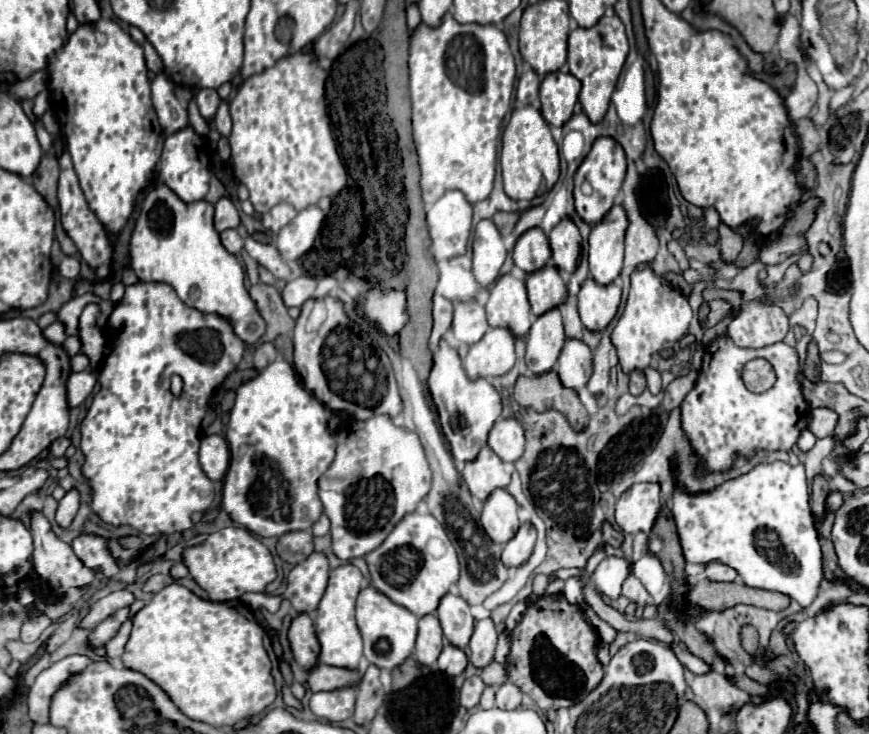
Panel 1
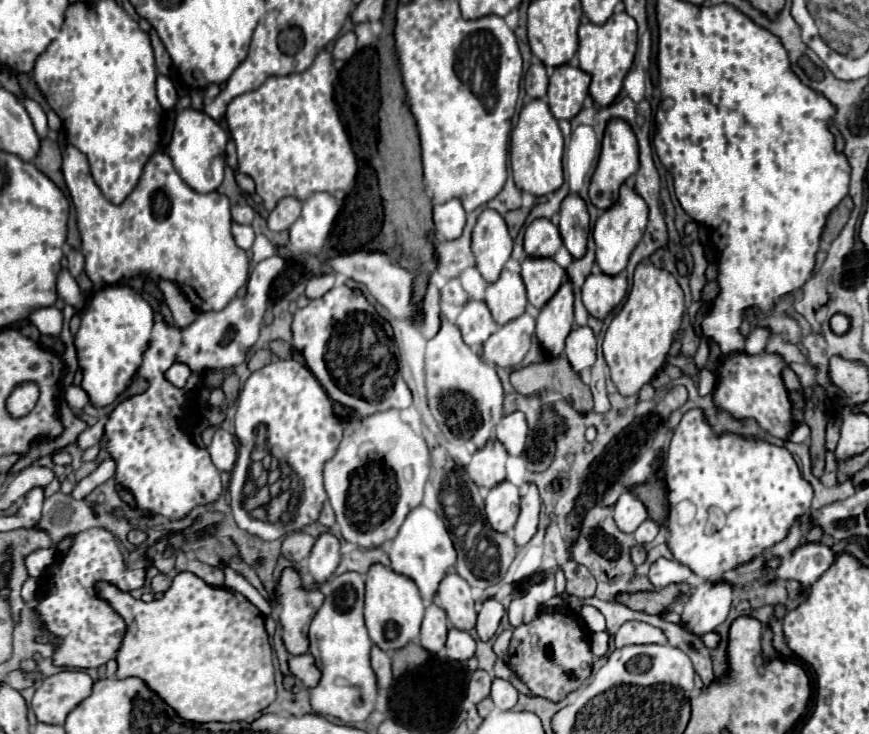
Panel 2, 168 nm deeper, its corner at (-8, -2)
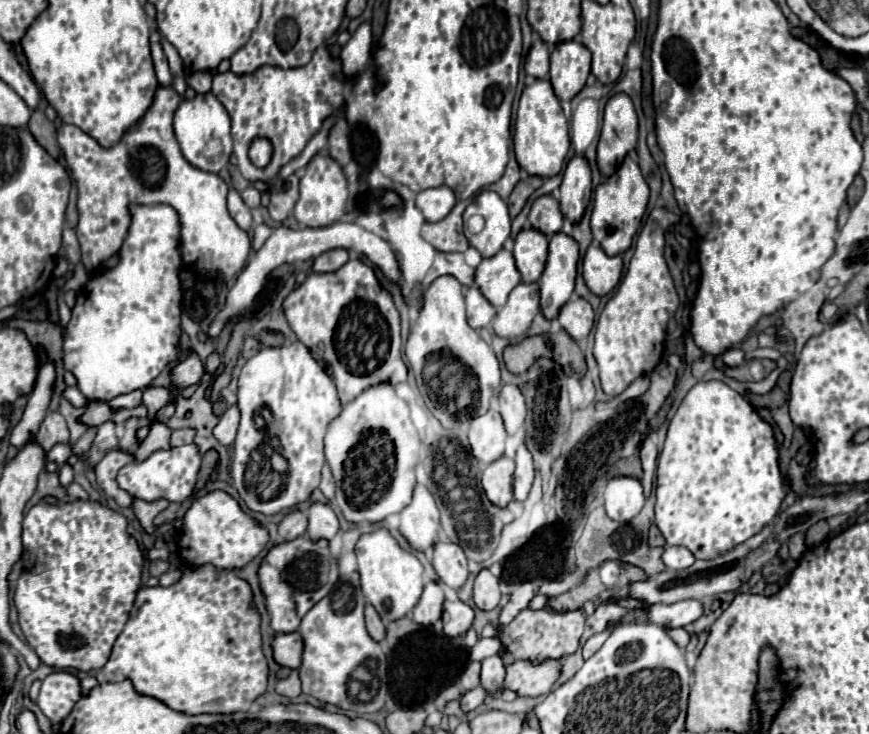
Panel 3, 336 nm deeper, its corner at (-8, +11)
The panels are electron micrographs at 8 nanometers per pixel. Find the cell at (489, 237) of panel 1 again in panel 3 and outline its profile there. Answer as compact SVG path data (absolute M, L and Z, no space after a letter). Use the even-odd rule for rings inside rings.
M485 189L469 203L469 207L463 213L463 221L469 221L471 215L481 215L485 219L485 229L473 235L467 231L465 225L465 237L469 245L475 247L483 257L495 255L511 233L511 219L505 201L495 191Z

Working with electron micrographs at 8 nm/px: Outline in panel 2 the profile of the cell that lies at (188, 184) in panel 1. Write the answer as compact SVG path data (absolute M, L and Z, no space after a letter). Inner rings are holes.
M185 108L175 118L173 138L169 144L169 158L173 160L175 170L191 190L207 194L215 192L223 182L225 144L227 144L227 132L215 120L211 120L205 112Z

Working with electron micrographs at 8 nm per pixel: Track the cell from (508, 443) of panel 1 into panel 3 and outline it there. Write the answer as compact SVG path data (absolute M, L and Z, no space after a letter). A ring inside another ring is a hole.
M503 385L499 391L499 413L509 435L515 435L525 421L525 397L517 385Z

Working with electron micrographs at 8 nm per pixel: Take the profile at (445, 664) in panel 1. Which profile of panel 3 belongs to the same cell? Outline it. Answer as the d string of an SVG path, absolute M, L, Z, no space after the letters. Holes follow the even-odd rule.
M461 599L457 601L445 601L443 605L443 631L445 635L457 637L463 635L473 623L473 609L463 603Z

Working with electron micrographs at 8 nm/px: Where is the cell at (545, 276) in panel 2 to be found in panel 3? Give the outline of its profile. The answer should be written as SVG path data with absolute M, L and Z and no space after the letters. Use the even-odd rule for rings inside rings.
M533 227L521 229L519 235L515 237L513 257L521 273L521 279L525 283L537 281L547 261L547 235L543 235Z

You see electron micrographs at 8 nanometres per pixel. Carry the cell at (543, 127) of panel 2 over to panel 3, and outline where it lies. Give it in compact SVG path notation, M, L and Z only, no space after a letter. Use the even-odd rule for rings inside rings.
M535 79L527 85L519 99L517 121L515 121L515 157L517 163L537 177L553 177L563 169L565 155L570 149L569 123L563 115L559 99L547 79Z

